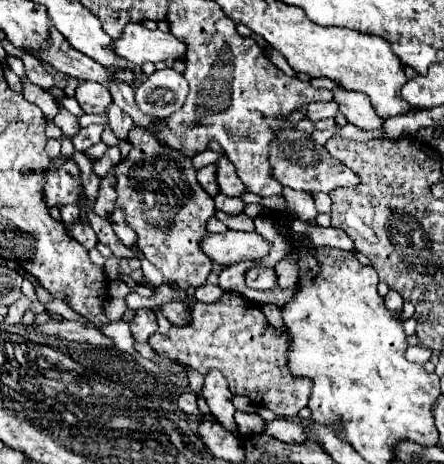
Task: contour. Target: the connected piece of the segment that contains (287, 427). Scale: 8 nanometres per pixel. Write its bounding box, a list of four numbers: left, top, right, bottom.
[266,419,308,445]

